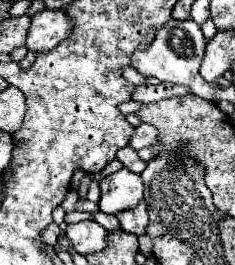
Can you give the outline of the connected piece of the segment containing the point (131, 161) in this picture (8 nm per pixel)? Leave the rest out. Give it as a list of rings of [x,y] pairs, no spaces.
[[[130,145],[124,147],[124,149],[120,149],[118,155],[116,155],[116,159],[118,159],[126,169],[130,169],[132,173],[142,173],[144,167],[146,167],[146,163],[136,155],[136,151],[134,151]]]

